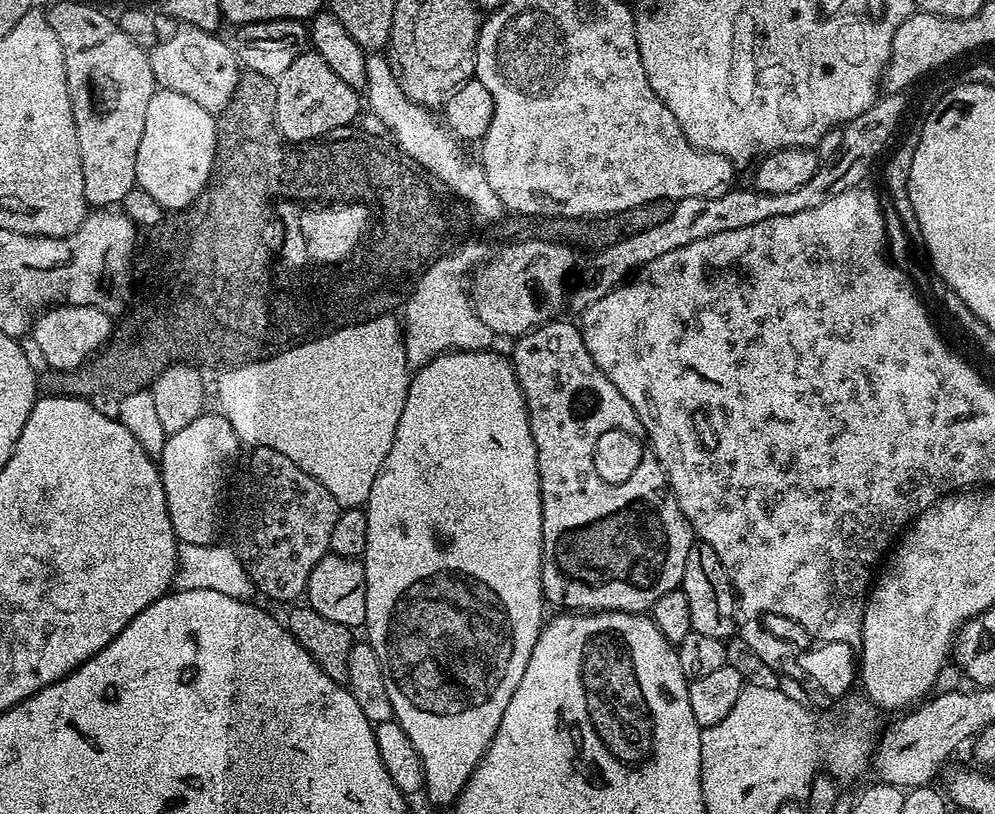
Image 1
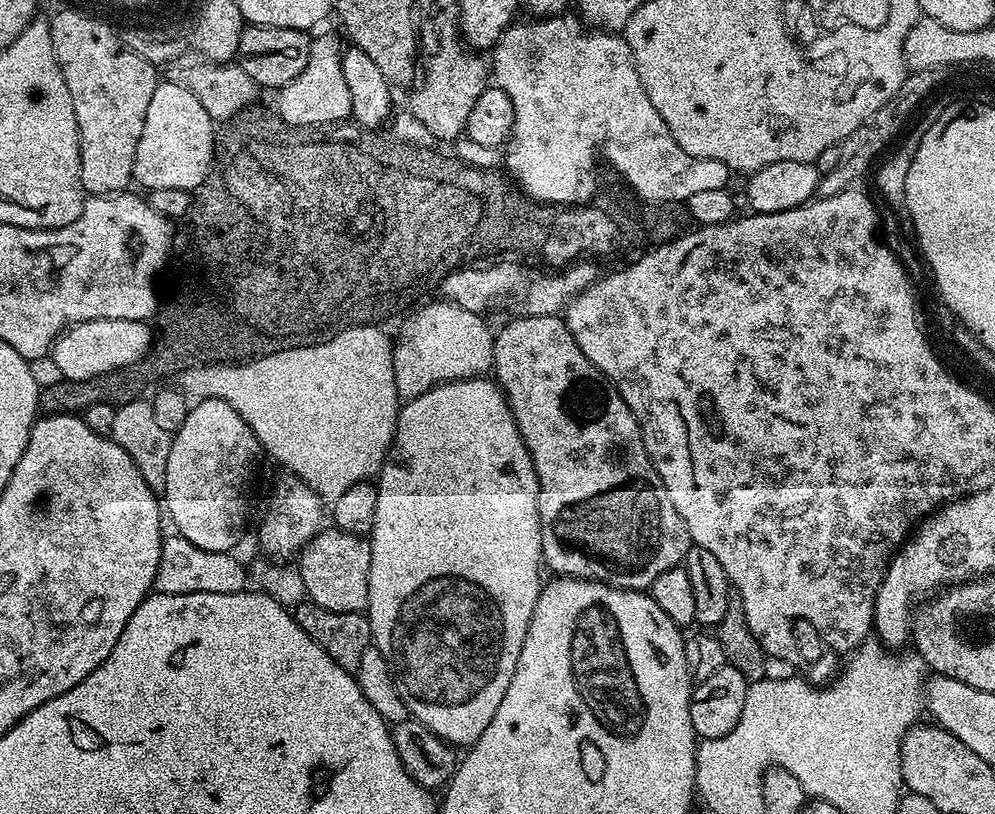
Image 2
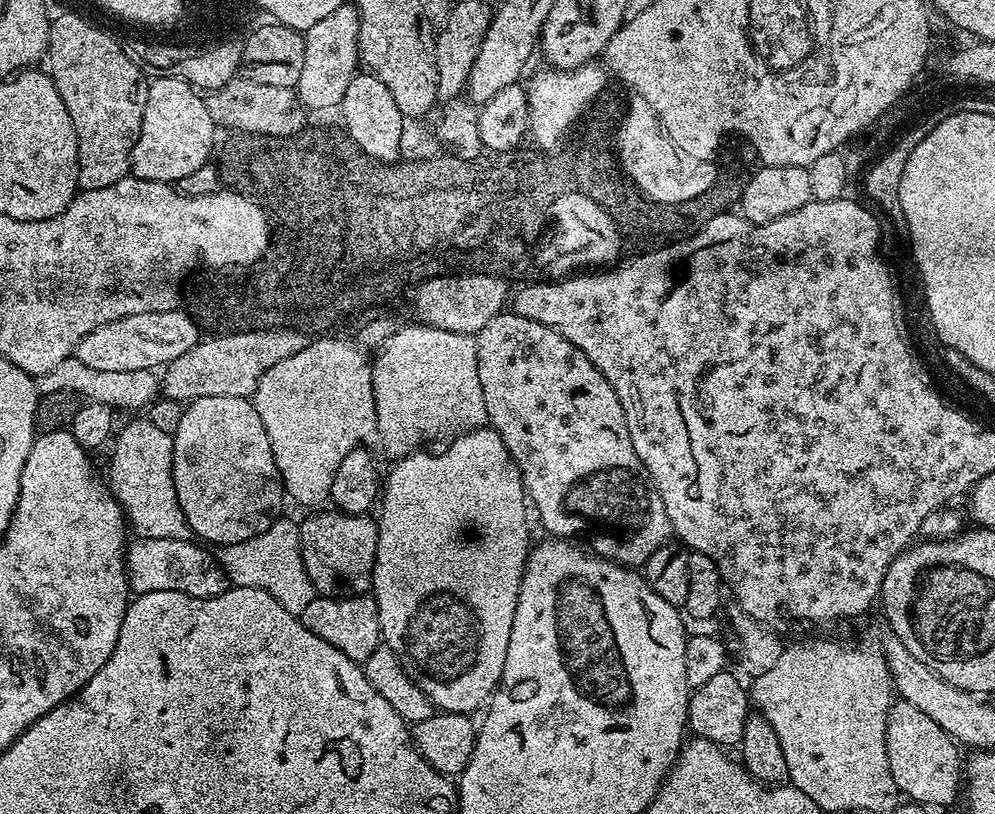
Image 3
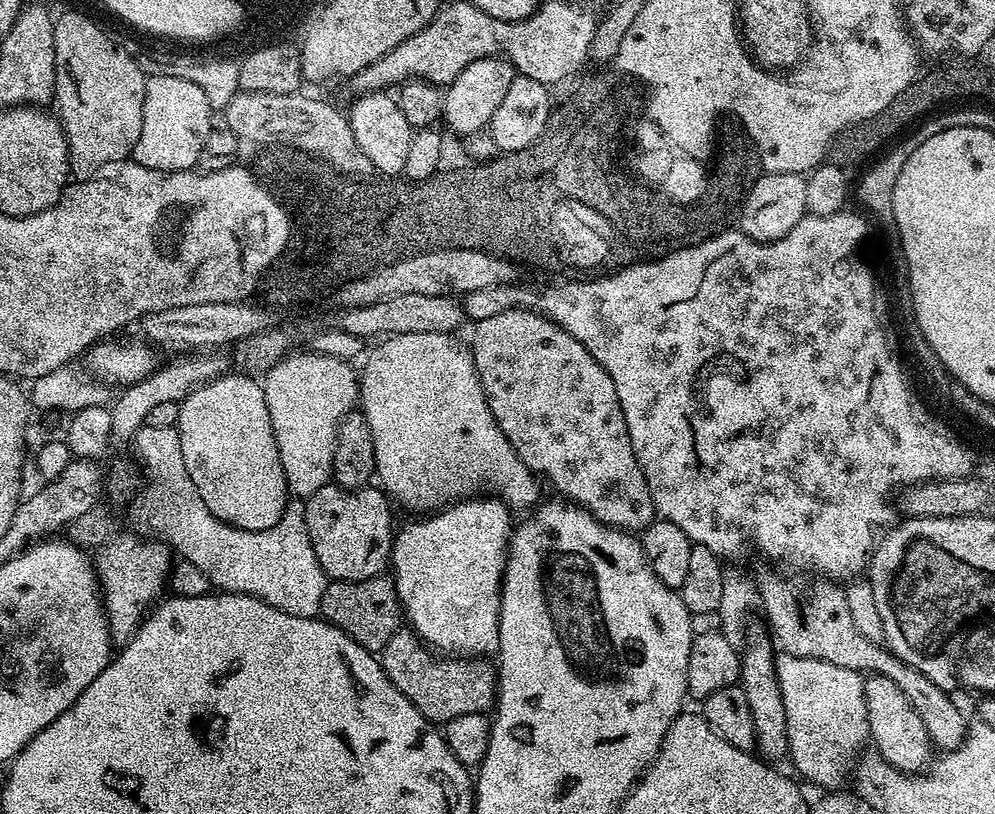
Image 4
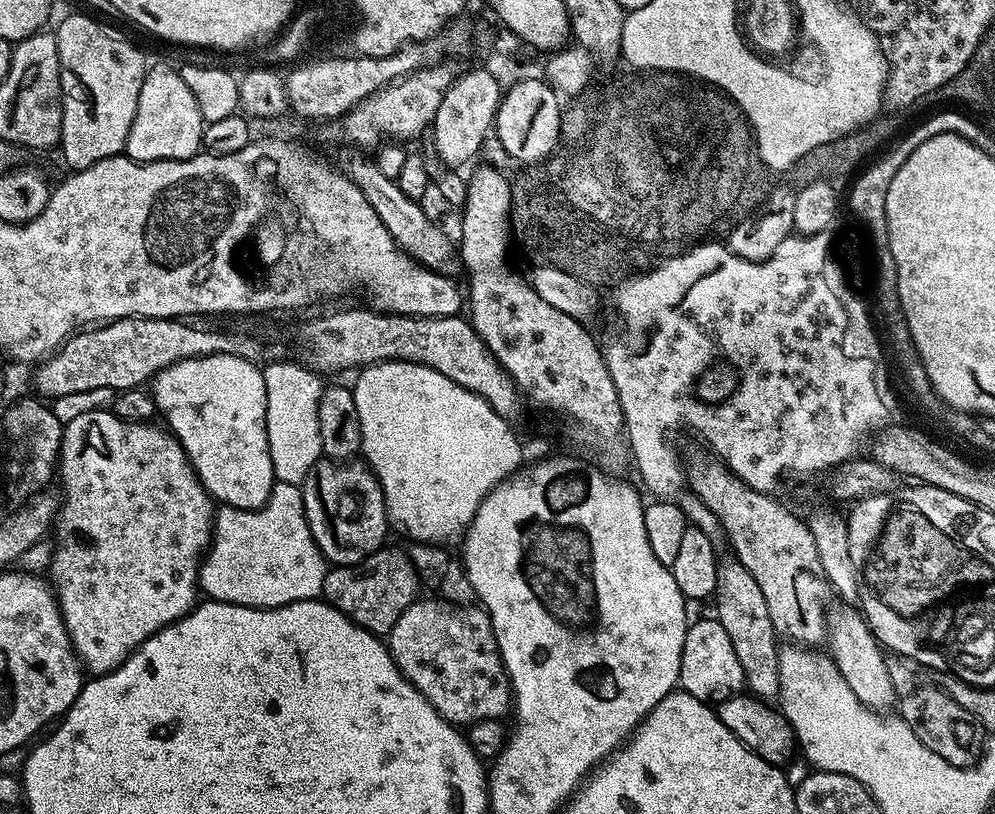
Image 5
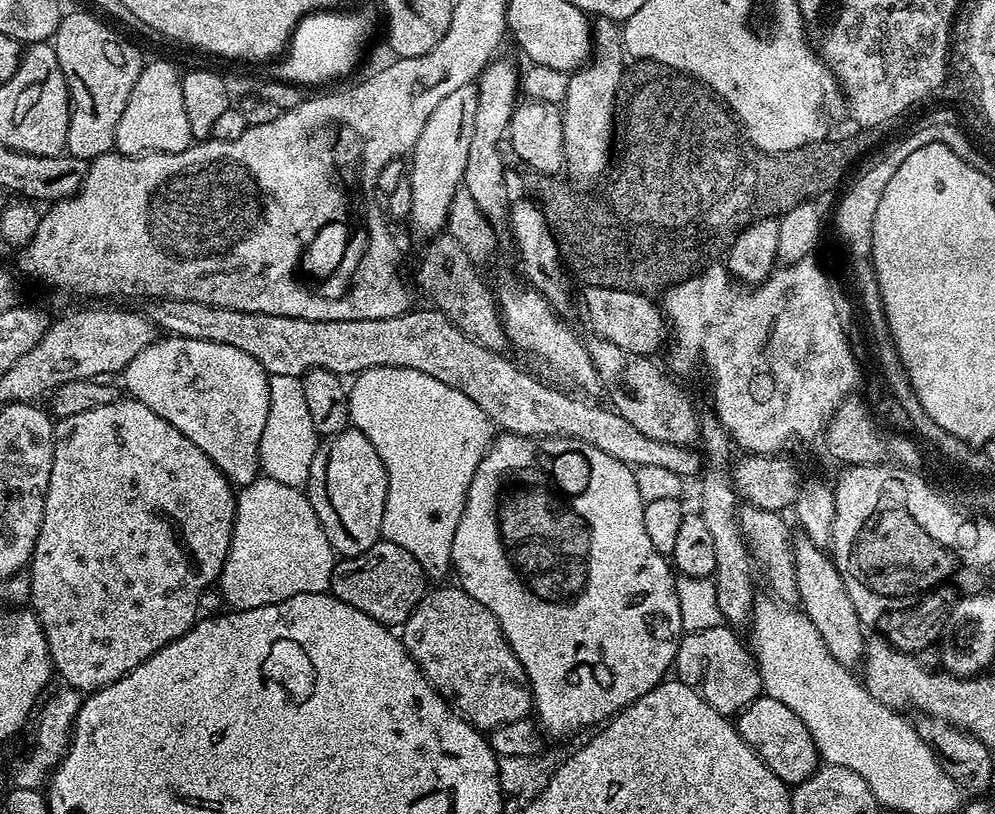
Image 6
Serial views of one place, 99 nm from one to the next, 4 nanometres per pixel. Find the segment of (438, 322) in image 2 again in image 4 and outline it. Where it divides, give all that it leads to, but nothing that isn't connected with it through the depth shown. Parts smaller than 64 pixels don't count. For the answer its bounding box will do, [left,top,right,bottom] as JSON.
[358,332,541,514]

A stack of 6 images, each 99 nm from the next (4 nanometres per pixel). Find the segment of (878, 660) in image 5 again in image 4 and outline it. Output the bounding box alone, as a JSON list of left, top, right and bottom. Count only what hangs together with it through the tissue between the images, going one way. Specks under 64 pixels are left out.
[864,674,934,772]

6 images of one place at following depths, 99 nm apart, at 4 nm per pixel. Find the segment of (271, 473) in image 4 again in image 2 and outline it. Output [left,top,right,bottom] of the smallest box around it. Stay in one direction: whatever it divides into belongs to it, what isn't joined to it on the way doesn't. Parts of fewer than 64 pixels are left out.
[162,397,261,553]

